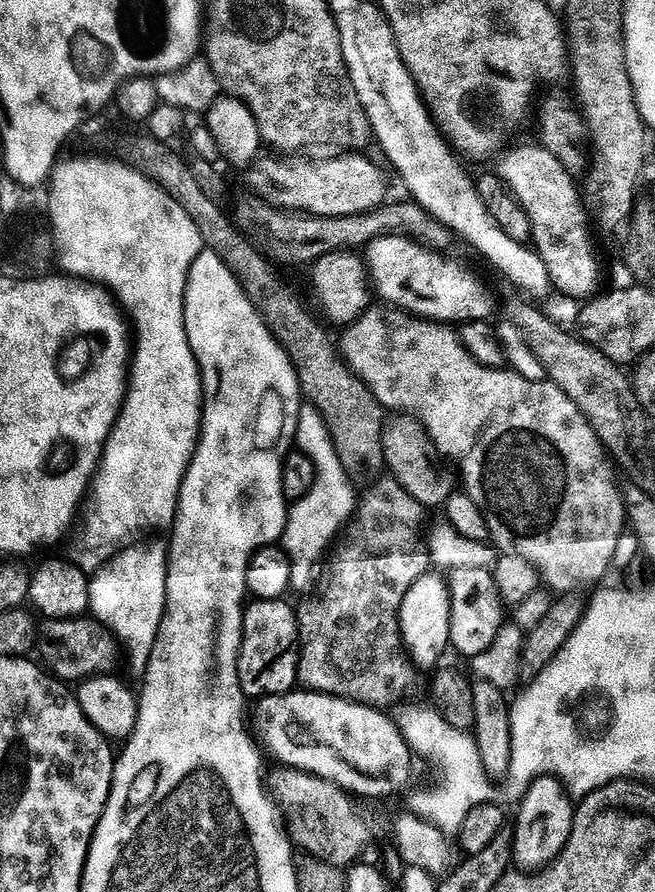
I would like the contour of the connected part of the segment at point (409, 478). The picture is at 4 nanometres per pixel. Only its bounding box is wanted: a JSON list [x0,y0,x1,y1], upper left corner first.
[384,414,457,509]

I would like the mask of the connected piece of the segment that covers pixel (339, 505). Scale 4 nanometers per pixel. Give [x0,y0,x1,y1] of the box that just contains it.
[282,482,358,592]

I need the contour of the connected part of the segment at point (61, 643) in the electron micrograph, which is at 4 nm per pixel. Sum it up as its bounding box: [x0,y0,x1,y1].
[38,615,118,678]

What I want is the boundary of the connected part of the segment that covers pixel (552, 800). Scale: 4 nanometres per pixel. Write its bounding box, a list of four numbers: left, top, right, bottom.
[512,775,576,870]

